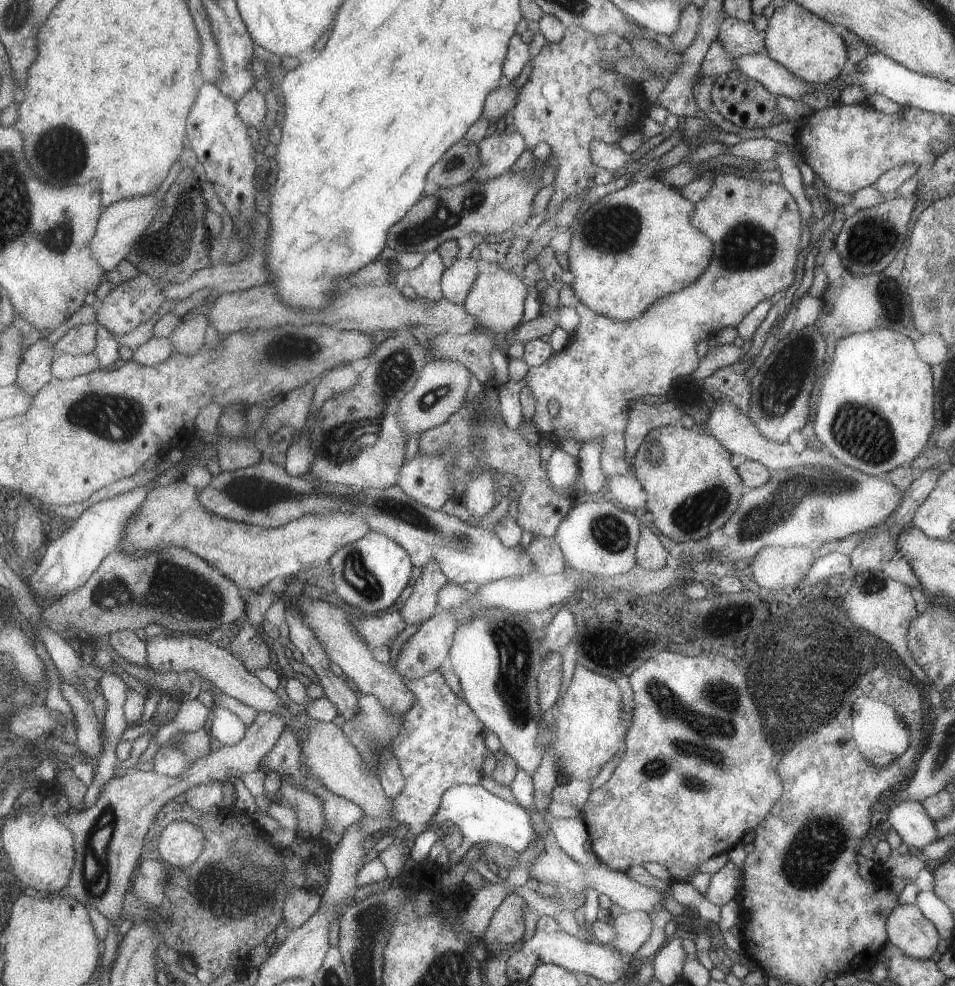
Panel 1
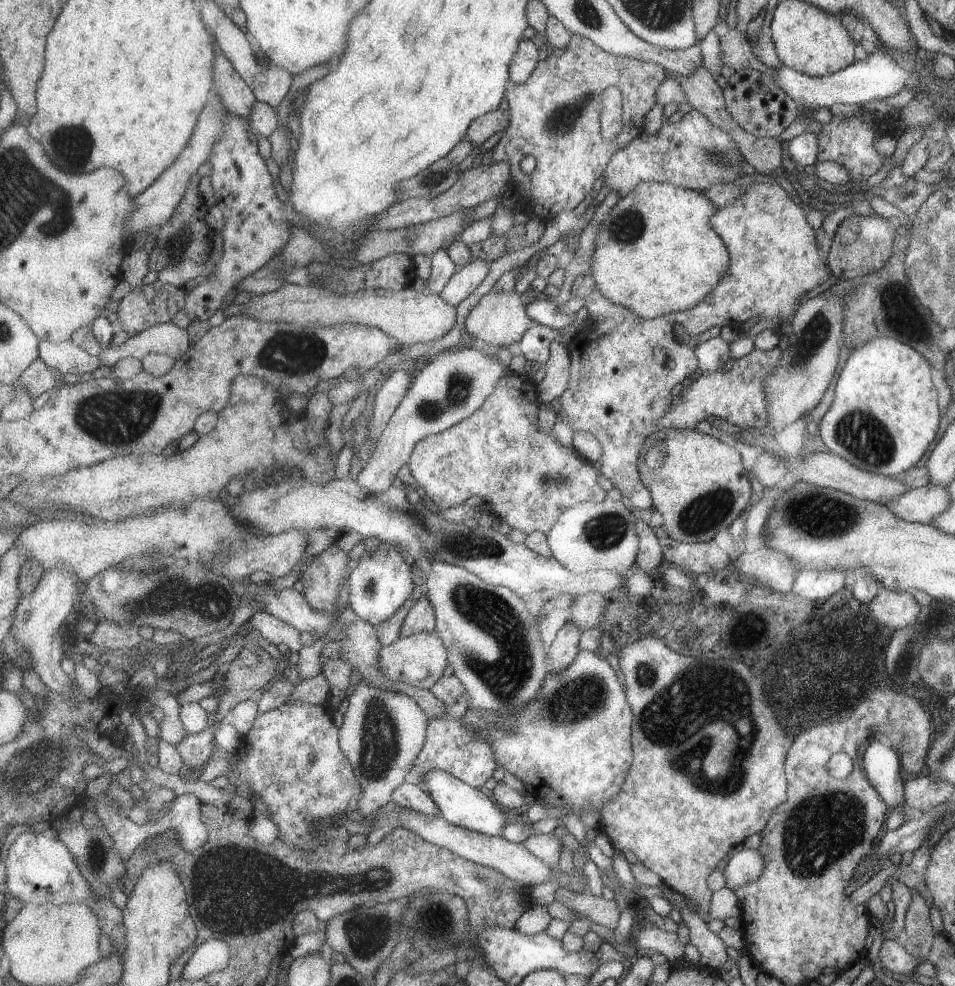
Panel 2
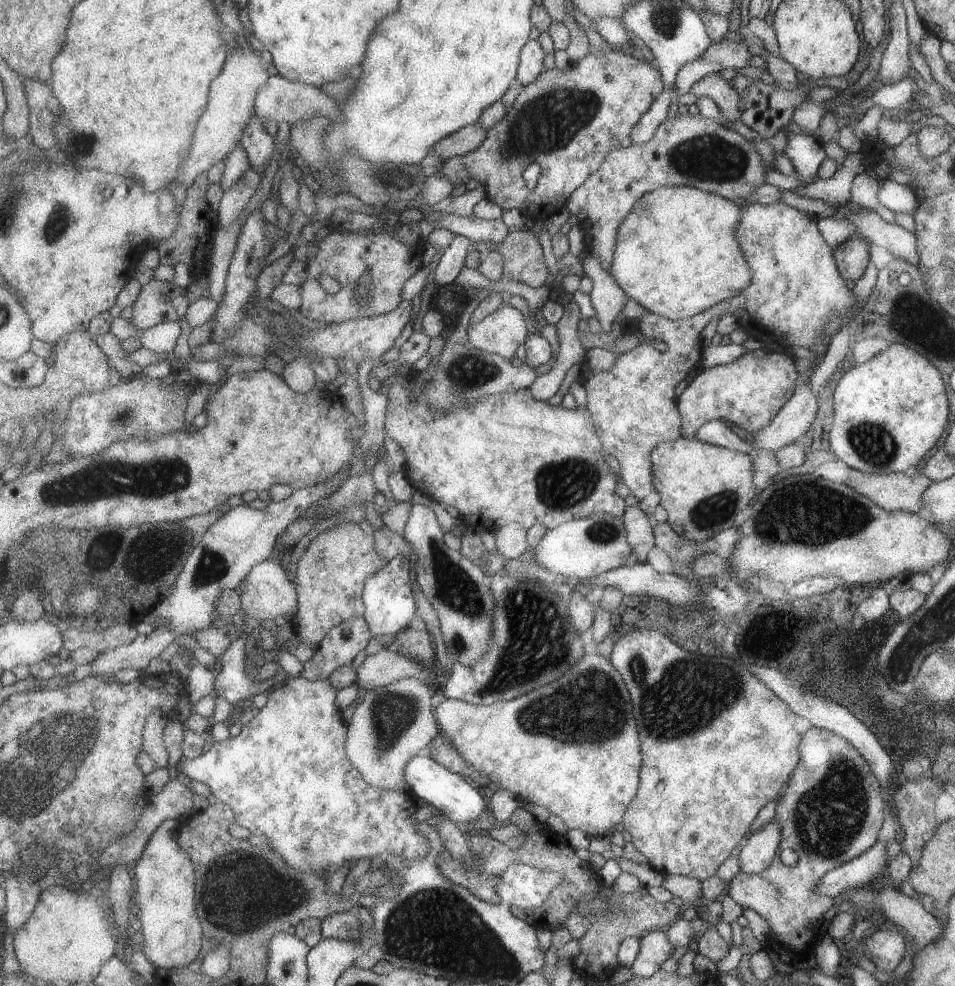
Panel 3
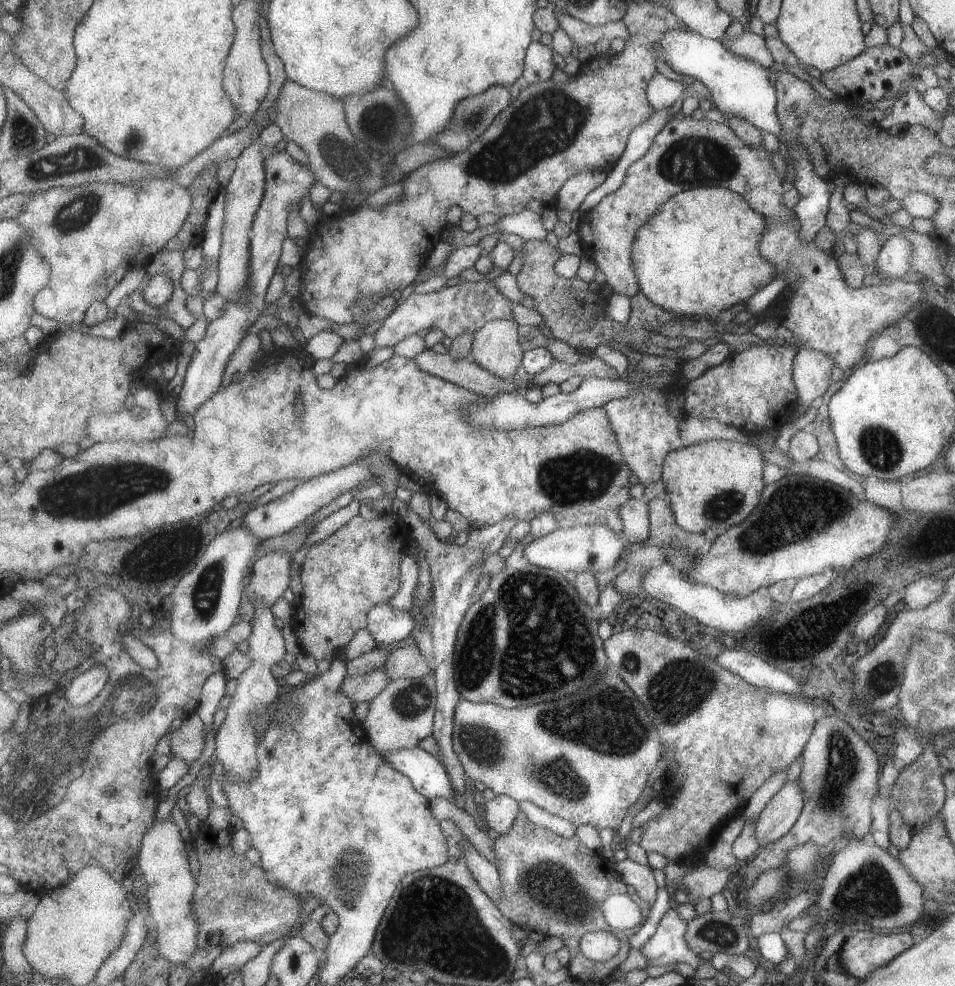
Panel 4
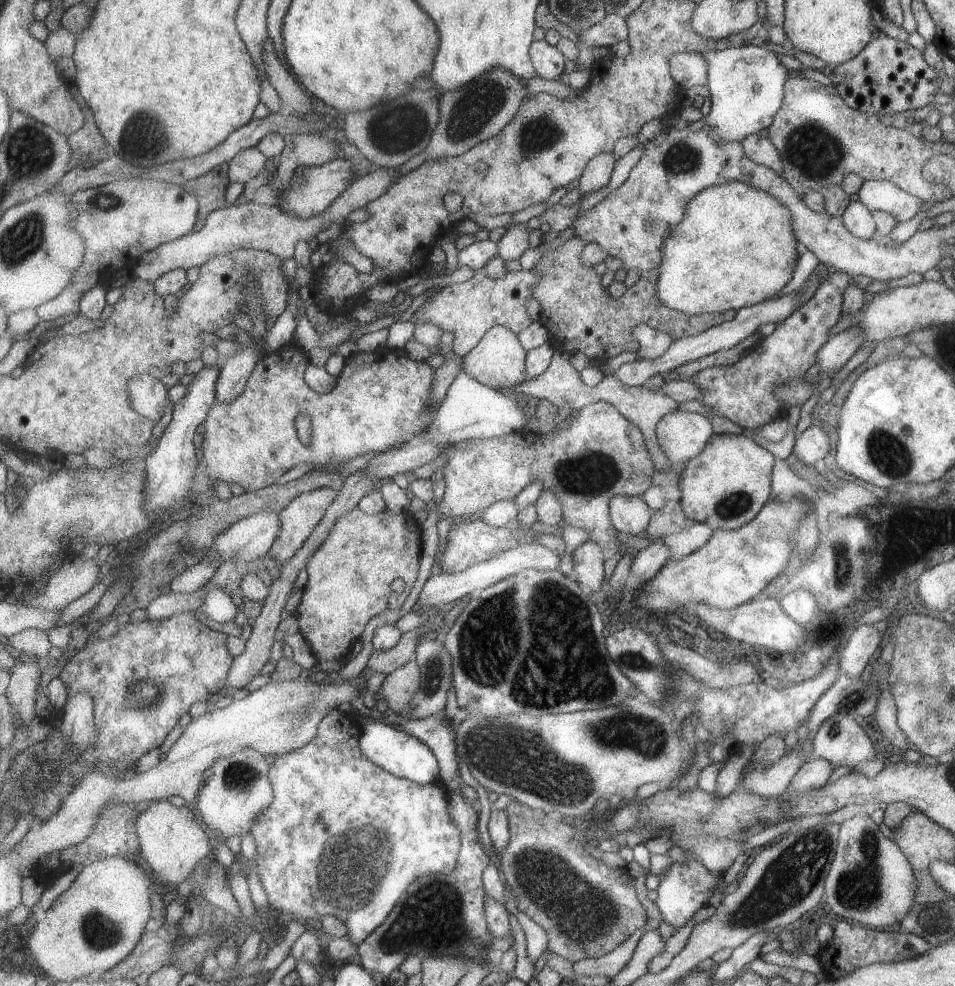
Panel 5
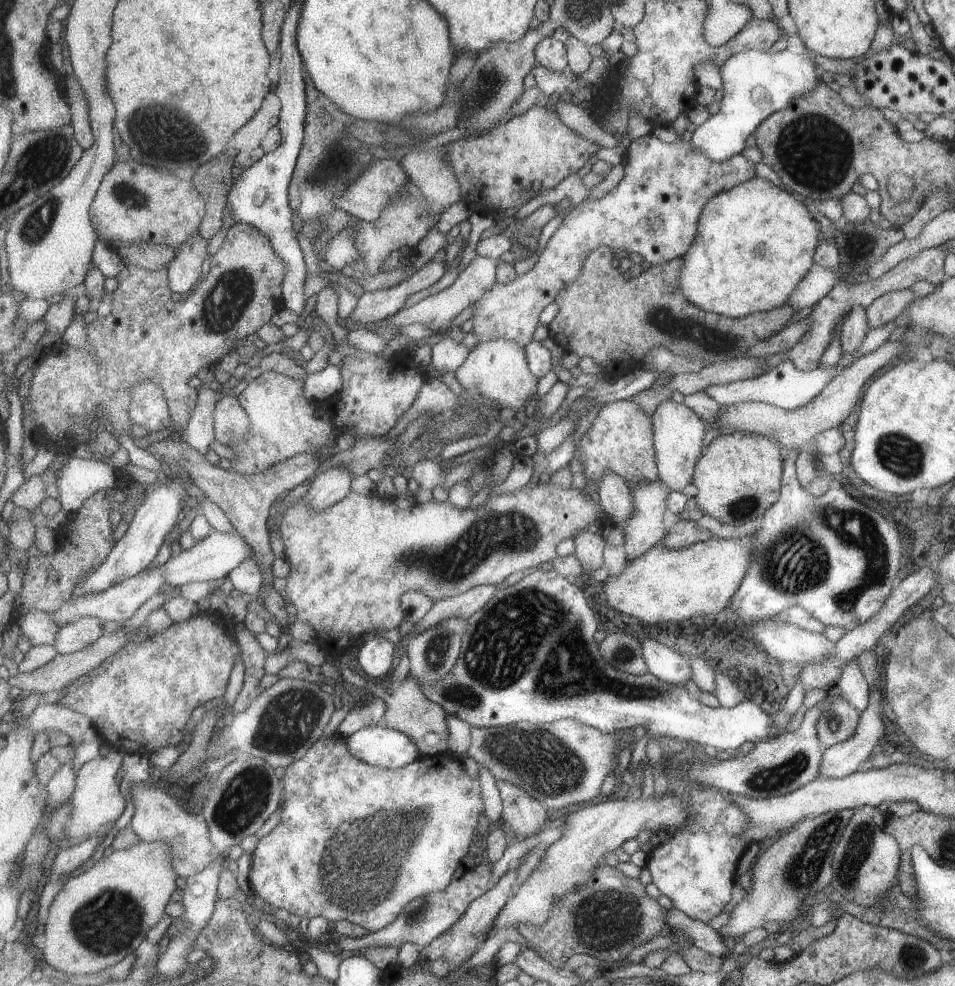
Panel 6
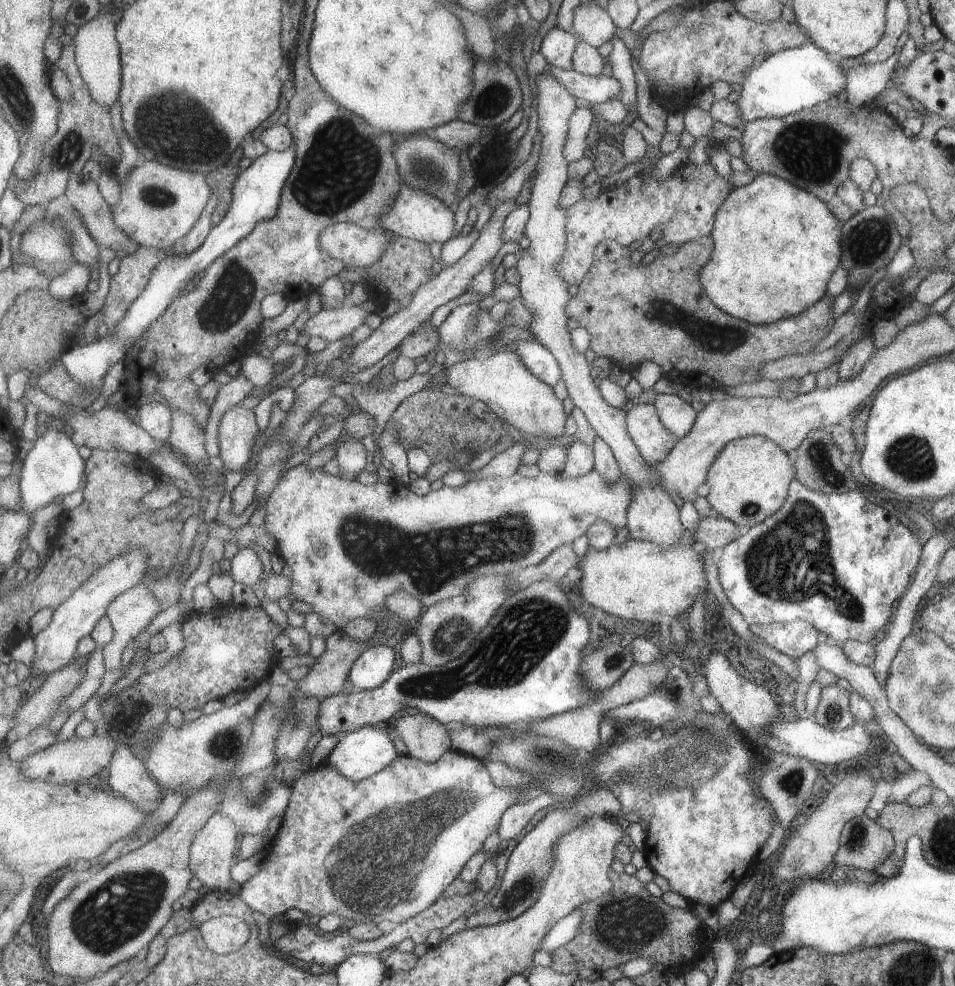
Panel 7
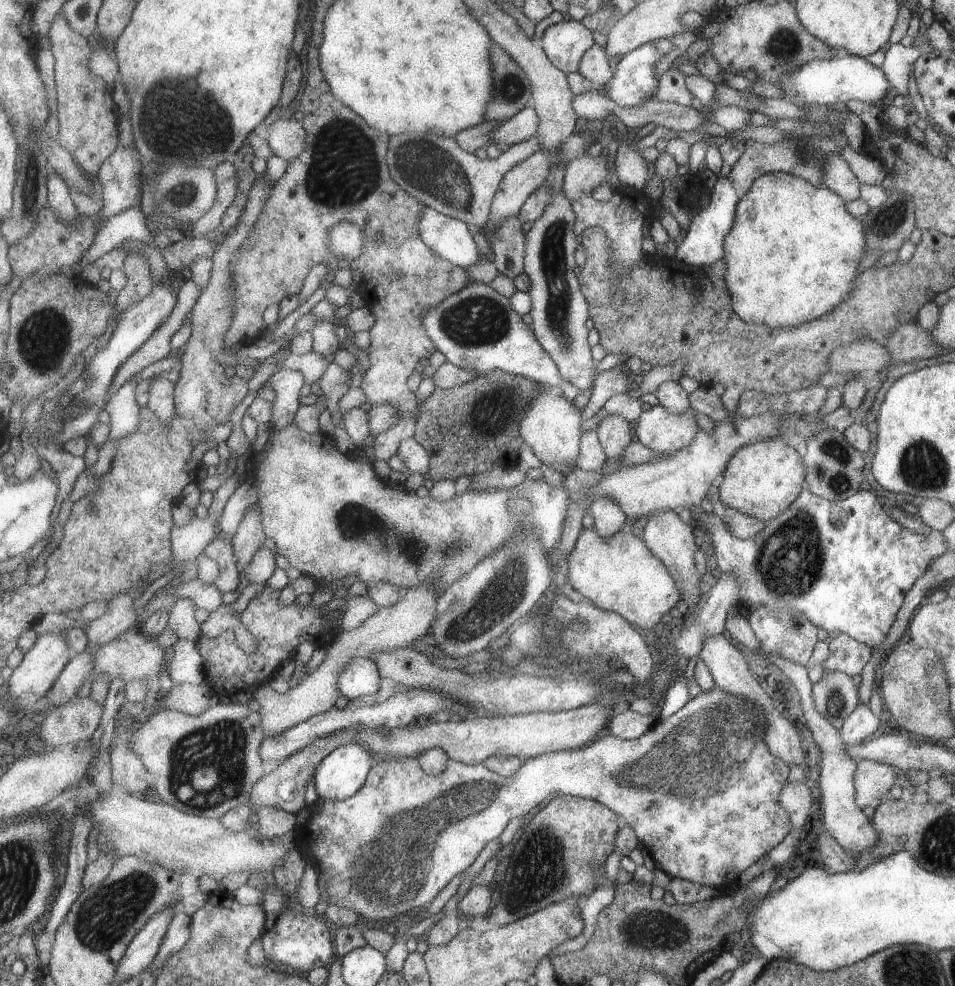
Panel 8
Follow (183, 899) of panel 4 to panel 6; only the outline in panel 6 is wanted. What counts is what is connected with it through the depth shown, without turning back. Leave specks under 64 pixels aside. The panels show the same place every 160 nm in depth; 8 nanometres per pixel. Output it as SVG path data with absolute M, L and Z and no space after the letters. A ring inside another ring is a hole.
M140 782L132 784L131 788L135 813L130 826L140 840L167 842L172 849L175 870L181 878L200 873L220 856L220 850L213 844L209 825L202 817L189 813L184 802L177 800L165 787Z

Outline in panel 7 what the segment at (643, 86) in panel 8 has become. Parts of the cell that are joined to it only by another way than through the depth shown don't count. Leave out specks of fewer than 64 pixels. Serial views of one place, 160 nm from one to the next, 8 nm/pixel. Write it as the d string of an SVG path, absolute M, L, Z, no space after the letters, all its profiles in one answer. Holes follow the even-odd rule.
M548 62L543 66L542 71L552 74L564 87L567 87L579 100L585 104L605 102L606 100L617 99L620 93L620 82L611 74L605 73L598 77L592 77L551 66Z

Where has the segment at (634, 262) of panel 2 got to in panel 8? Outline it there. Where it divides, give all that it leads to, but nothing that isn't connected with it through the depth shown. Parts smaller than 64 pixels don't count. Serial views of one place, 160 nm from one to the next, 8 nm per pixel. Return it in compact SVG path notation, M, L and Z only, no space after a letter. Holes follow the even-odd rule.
M767 173L758 176L751 183L750 190L747 191L736 204L734 221L729 232L724 236L722 244L726 264L725 281L726 287L730 291L730 303L735 314L741 320L753 323L754 325L765 325L766 327L794 327L803 323L809 323L813 319L826 315L834 311L839 303L847 300L854 287L854 280L858 279L857 265L859 260L866 253L866 232L863 226L859 226L859 220L853 218L847 210L843 210L843 199L827 187L819 184L811 184L799 177L794 177L789 173Z

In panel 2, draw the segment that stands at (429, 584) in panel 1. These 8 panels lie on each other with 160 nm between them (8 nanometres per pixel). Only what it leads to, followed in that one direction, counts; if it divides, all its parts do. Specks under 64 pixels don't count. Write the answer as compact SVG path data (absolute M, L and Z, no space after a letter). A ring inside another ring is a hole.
M427 592L411 608L410 613L405 618L400 638L407 638L411 635L418 635L422 632L433 633L436 630L436 610L434 604L430 601Z

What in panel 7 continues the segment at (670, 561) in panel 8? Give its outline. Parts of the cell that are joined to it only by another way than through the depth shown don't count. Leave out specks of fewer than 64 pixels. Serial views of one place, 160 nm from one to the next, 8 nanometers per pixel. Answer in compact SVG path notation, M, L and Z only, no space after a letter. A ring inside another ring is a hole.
M548 72L539 73L536 76L537 86L537 128L541 134L541 148L540 148L540 161L538 162L537 170L538 175L534 179L534 185L532 187L530 203L531 216L529 222L525 226L525 235L530 240L530 245L519 252L520 259L518 262L518 272L521 276L521 282L519 289L521 290L521 297L523 298L529 310L534 312L532 323L528 326L528 329L533 333L541 343L543 343L548 349L551 349L557 360L560 362L562 368L562 376L567 387L569 397L571 398L574 406L577 406L581 412L585 415L590 427L594 430L597 437L603 439L611 449L615 460L617 461L620 474L630 481L632 488L632 500L629 511L626 512L625 526L628 530L629 539L637 539L647 541L653 544L661 546L671 546L679 542L683 542L686 536L684 527L679 521L679 510L677 505L659 485L656 484L658 477L653 475L649 470L637 447L633 444L631 437L626 429L625 411L623 409L616 409L609 406L600 395L598 387L593 385L593 379L589 376L590 364L587 363L583 353L575 351L575 346L571 342L571 328L567 326L571 317L567 314L567 306L569 302L574 298L574 295L569 294L569 283L556 271L556 265L562 260L568 247L568 234L566 231L568 221L568 209L560 207L560 200L563 189L568 184L569 178L569 163L565 154L563 154L563 148L567 144L567 134L569 134L569 120L575 112L575 95L567 88L564 87L552 74Z

